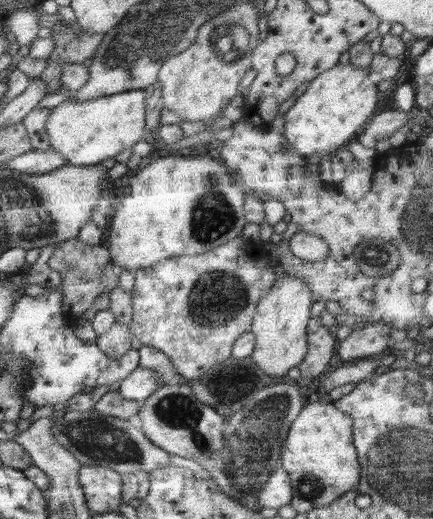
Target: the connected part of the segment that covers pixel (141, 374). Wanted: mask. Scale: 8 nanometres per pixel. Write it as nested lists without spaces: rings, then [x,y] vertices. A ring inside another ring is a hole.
[[[138,366],[121,382],[118,392],[125,399],[143,402],[161,386],[160,377],[154,369]]]

